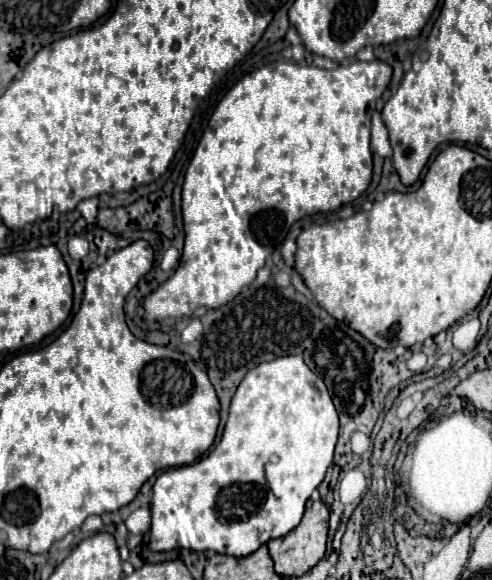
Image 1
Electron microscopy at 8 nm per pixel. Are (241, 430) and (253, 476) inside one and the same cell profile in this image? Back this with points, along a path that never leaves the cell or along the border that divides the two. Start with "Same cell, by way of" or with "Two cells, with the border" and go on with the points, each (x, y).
Same cell, by way of (245, 450)

